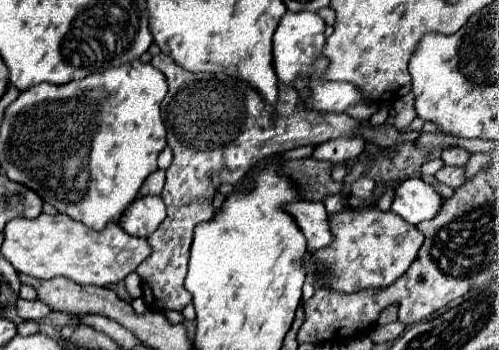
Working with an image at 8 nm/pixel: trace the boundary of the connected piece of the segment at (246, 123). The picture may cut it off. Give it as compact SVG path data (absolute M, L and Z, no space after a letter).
M159 53L151 59L151 65L159 69L169 83L169 93L163 99L163 121L167 127L167 145L173 149L173 163L167 169L167 183L163 187L163 201L167 205L167 219L159 225L155 233L147 237L147 243L151 247L151 255L137 267L137 275L141 277L143 287L143 299L151 311L167 311L175 309L181 311L187 303L191 303L191 293L185 291L183 279L187 275L187 259L189 259L189 247L193 239L193 227L201 221L209 221L215 213L211 201L213 193L221 183L237 185L247 171L261 161L263 157L283 153L301 145L321 145L329 139L337 137L355 137L361 135L363 127L367 123L353 119L351 115L317 115L313 111L301 111L297 107L297 91L293 87L285 87L279 83L281 91L281 107L267 105L255 89L251 89L247 83L221 75L221 73L189 73L181 69L169 55Z

